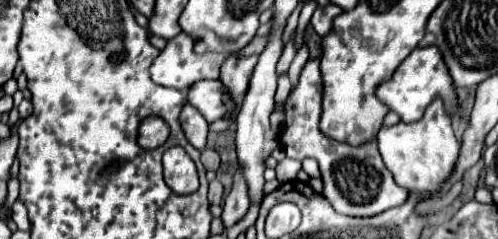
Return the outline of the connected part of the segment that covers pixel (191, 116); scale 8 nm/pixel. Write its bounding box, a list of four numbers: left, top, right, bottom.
[180,105,208,151]

